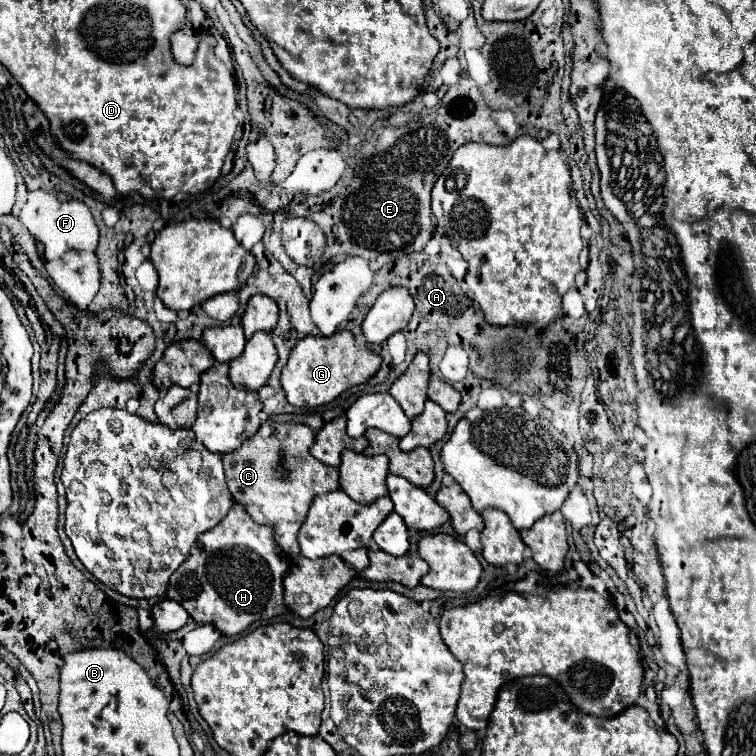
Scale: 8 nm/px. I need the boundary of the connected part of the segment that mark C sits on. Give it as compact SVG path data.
M264 421L260 425L260 429L248 439L244 441L244 445L240 445L240 449L222 455L224 461L224 471L226 471L226 481L228 481L228 489L234 497L236 503L242 503L246 513L258 523L258 525L268 525L274 529L274 541L276 545L292 559L296 559L300 555L298 549L298 529L306 519L306 513L310 509L310 503L316 495L328 493L338 489L338 469L336 467L328 467L320 461L316 461L308 449L314 443L314 431L308 425L300 425L300 423L276 423L276 421Z

